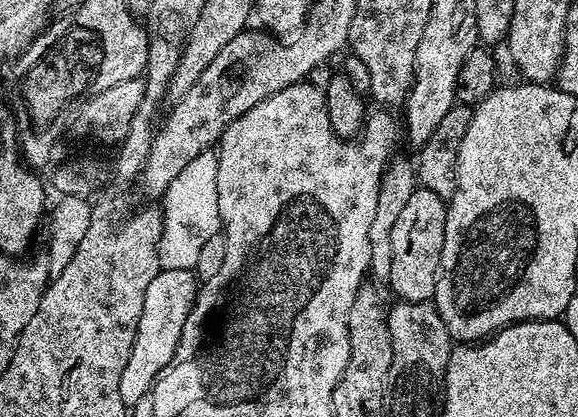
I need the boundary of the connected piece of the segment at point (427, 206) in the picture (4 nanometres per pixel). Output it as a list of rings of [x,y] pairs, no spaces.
[[[418,186],[415,193],[407,200],[407,206],[401,210],[395,221],[395,229],[391,229],[391,273],[388,290],[397,294],[396,298],[403,303],[427,303],[432,300],[437,288],[437,275],[441,271],[441,254],[443,253],[443,237],[447,229],[447,203],[426,187]]]

